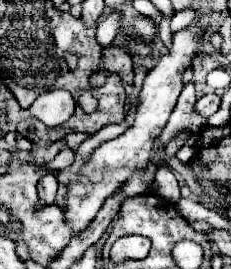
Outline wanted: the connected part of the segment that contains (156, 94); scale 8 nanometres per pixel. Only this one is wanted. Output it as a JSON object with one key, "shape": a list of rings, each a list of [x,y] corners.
{"shape":[[[190,30],[178,32],[172,38],[170,54],[162,56],[160,62],[156,64],[156,68],[150,70],[148,76],[144,78],[142,92],[140,92],[140,104],[136,108],[134,126],[128,128],[122,136],[100,144],[92,152],[94,158],[82,168],[80,180],[68,190],[68,200],[66,200],[66,208],[64,208],[66,222],[68,222],[68,226],[72,228],[74,234],[80,234],[82,230],[88,228],[88,224],[94,220],[96,212],[102,208],[104,200],[108,196],[112,196],[132,174],[136,174],[138,170],[148,168],[152,142],[162,134],[162,130],[164,130],[164,126],[170,118],[170,112],[174,110],[176,100],[182,92],[182,72],[190,64],[190,60],[198,54],[198,50],[204,42],[206,42],[206,38],[204,40],[192,40]]]}

